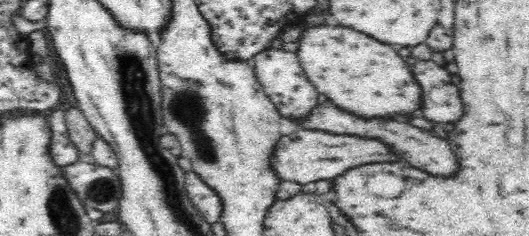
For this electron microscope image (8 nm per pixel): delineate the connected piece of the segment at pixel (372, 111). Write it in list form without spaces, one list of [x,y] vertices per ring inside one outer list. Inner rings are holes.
[[[303,26],[300,38],[297,40],[298,60],[306,74],[306,78],[312,80],[318,92],[332,98],[338,106],[344,106],[344,110],[352,110],[354,114],[364,114],[366,118],[376,116],[394,116],[394,114],[408,114],[416,110],[416,82],[406,66],[406,62],[392,50],[390,46],[360,34],[348,26]]]

